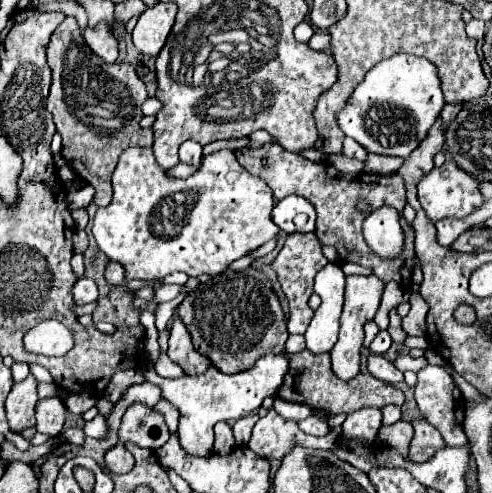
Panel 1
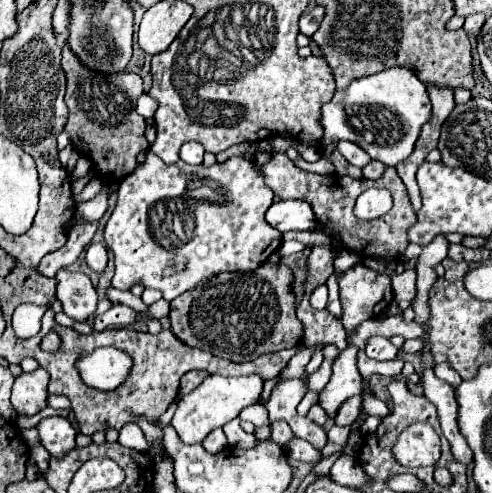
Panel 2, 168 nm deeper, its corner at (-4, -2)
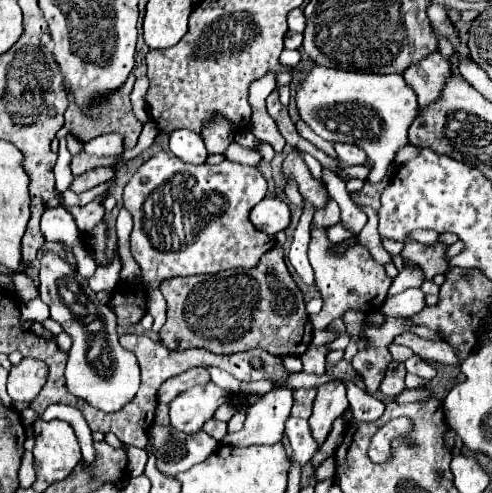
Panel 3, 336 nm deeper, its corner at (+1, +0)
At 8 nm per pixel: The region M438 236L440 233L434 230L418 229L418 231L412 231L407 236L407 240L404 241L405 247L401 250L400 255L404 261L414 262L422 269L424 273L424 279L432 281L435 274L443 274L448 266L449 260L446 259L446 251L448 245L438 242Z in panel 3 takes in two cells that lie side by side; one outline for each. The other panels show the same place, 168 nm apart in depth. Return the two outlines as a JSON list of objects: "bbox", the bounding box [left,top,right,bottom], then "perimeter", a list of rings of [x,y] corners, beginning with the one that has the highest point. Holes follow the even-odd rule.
[{"bbox":[407,229,440,244],"perimeter":[[[418,229],[418,231],[412,231],[407,236],[408,241],[419,242],[419,244],[435,244],[435,241],[438,241],[438,236],[440,233],[434,230],[428,229]]]},{"bbox":[400,240,448,281],"perimeter":[[[403,240],[405,247],[400,255],[404,261],[414,262],[422,269],[424,279],[432,281],[435,274],[443,274],[448,266],[446,259],[448,245],[435,241],[435,244],[419,244],[419,242]]]}]

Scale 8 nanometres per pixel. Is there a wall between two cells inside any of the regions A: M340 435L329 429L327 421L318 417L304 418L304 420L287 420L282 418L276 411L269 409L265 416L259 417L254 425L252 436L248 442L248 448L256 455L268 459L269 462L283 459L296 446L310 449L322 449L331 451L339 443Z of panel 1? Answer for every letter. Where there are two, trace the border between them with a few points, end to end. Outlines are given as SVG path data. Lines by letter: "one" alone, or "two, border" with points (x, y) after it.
A: two, border (299, 421), (298, 426), (306, 433), (312, 435), (322, 436), (331, 430)

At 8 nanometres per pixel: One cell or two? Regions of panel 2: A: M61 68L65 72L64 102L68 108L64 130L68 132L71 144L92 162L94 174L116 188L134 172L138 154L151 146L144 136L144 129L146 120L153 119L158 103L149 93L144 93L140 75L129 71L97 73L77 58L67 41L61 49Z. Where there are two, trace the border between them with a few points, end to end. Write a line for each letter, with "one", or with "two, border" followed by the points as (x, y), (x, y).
A: two, border (143, 93), (136, 100), (135, 110), (145, 120)

